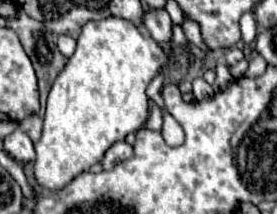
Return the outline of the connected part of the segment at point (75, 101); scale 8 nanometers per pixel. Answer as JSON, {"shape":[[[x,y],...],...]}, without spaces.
{"shape":[[[104,18],[104,20],[98,20],[98,22],[88,22],[86,26],[82,26],[82,34],[78,38],[78,46],[76,46],[76,52],[72,58],[68,58],[62,74],[58,74],[58,78],[54,80],[54,86],[50,88],[50,94],[48,94],[48,100],[46,100],[46,114],[44,114],[44,128],[42,128],[42,138],[34,144],[34,150],[36,150],[36,160],[34,160],[34,180],[36,184],[44,190],[44,192],[54,192],[54,190],[60,190],[64,188],[66,184],[70,184],[78,174],[86,172],[92,164],[100,162],[104,152],[118,140],[124,140],[128,134],[132,132],[138,132],[144,124],[146,124],[146,118],[148,118],[148,106],[150,106],[150,100],[146,98],[146,86],[150,84],[150,80],[168,64],[168,56],[166,52],[150,38],[150,36],[144,36],[140,28],[132,26],[130,22],[122,20],[122,18]]]}

